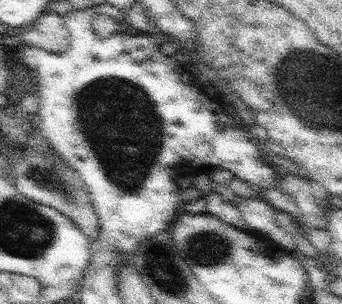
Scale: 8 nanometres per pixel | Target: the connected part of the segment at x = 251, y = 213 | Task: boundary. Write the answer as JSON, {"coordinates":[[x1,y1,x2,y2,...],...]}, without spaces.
{"coordinates":[[238,195,235,206,241,212,249,230,263,232,285,251,292,252,295,249,293,227,267,200]]}

